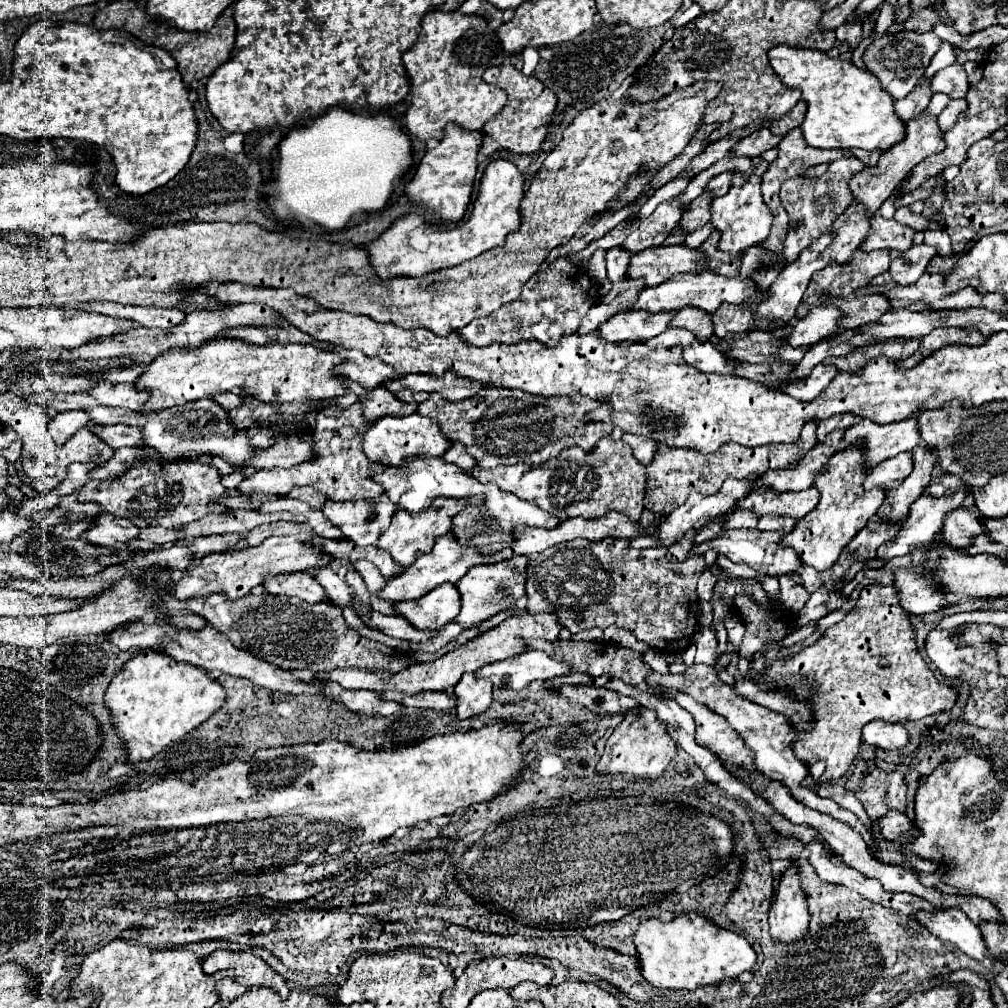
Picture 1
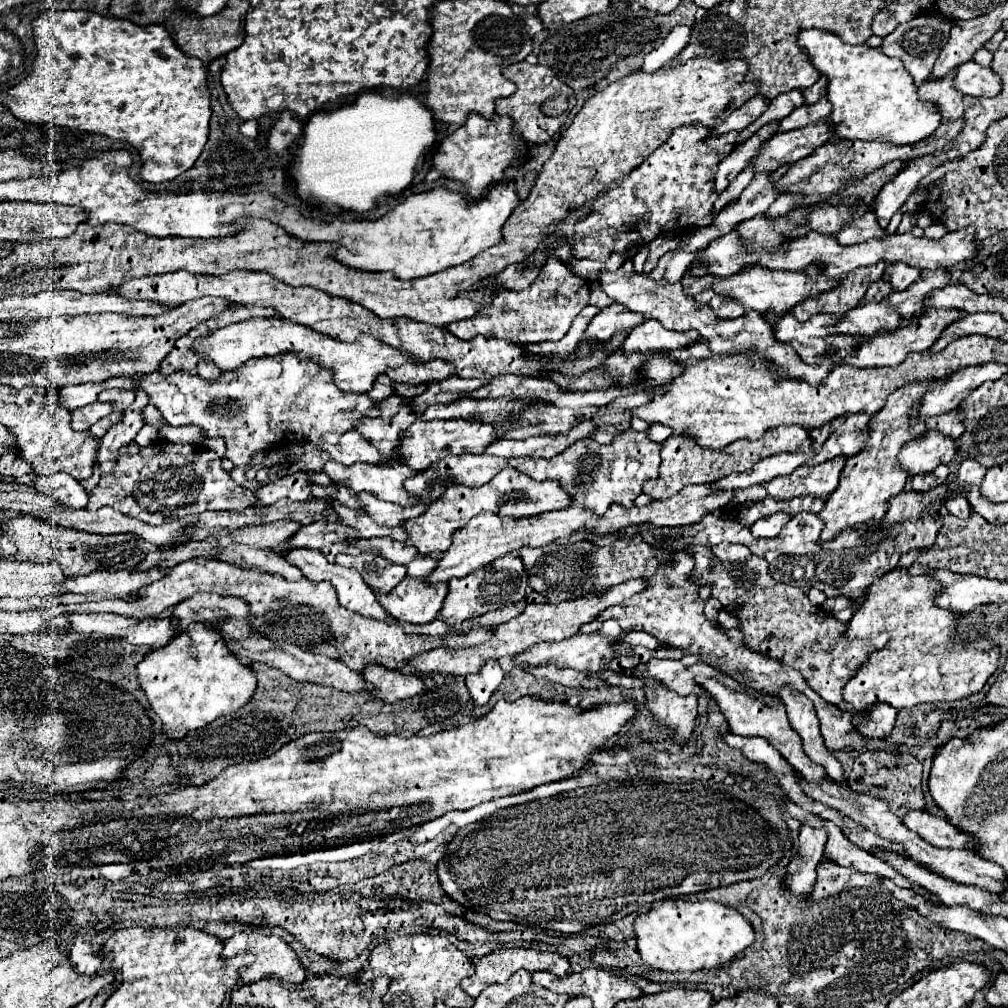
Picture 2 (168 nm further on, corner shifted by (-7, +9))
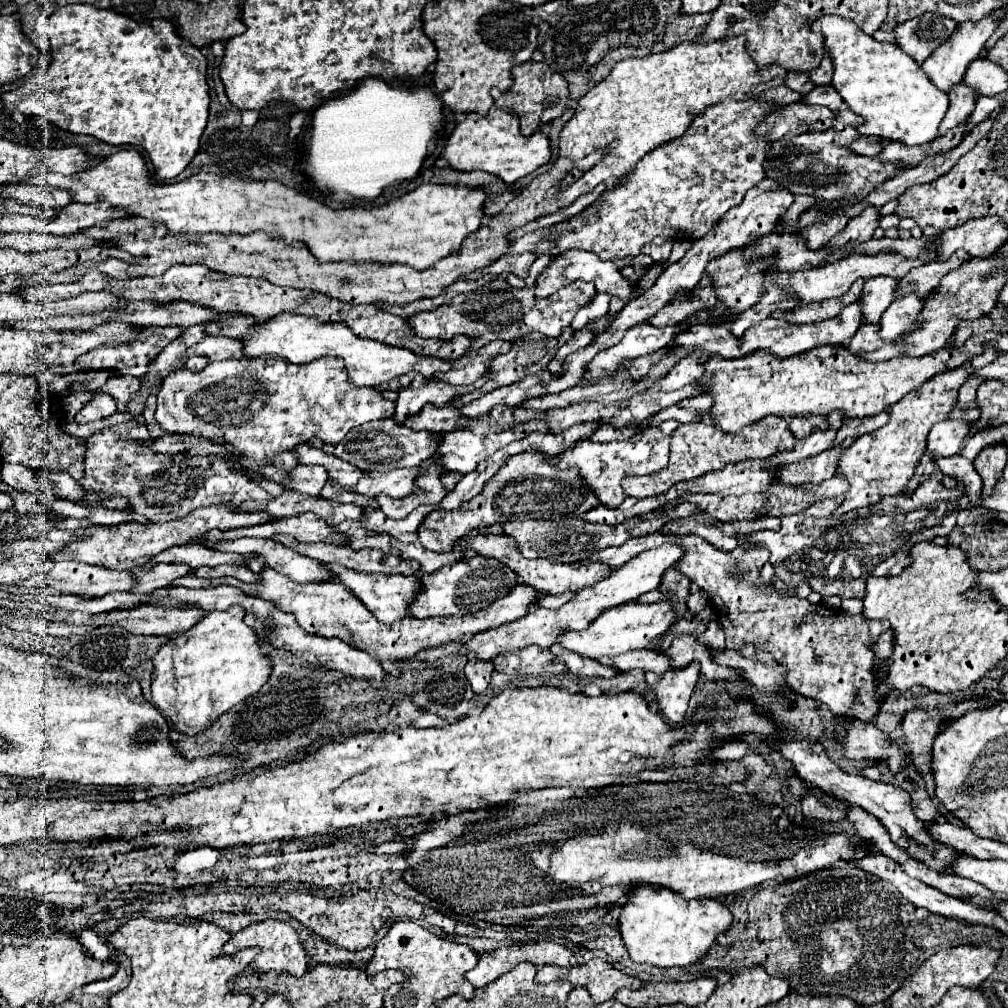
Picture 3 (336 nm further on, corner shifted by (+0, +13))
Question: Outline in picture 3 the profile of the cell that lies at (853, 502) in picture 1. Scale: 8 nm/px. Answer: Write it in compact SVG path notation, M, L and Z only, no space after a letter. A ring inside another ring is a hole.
M986 348L980 356L972 358L970 362L962 364L960 368L930 378L928 382L922 384L920 390L908 392L902 400L898 400L894 406L888 408L890 422L886 426L882 426L874 432L862 434L860 438L856 438L856 442L852 446L848 446L840 456L838 468L840 468L840 474L850 482L850 490L846 494L844 504L836 510L836 516L846 514L854 508L870 506L886 494L904 492L908 480L914 474L914 468L918 466L918 462L926 450L926 436L928 436L930 428L936 422L946 420L950 410L954 408L956 398L958 398L958 386L962 386L962 382L966 382L972 376L974 368L982 368L982 366L994 362L994 358L998 358L998 350Z

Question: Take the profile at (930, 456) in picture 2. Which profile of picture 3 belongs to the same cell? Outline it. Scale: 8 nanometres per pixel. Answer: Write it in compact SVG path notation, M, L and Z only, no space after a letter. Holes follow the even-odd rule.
M946 418L938 422L930 434L928 434L928 448L926 452L930 456L954 456L962 452L964 438L970 434L972 422L962 420L962 418Z

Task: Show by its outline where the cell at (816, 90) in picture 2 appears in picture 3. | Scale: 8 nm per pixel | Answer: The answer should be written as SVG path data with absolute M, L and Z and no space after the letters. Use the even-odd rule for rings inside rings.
M822 58L818 70L810 72L810 80L812 80L814 84L818 84L818 86L820 86L820 84L830 84L830 78L834 76L832 72L834 72L834 68L830 66L830 58Z

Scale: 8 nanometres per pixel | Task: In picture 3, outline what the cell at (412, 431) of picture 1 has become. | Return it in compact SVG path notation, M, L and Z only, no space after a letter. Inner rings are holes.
M532 420L516 426L514 430L506 430L500 434L490 432L486 436L456 428L454 432L442 434L442 442L434 458L444 458L444 468L450 472L468 474L468 472L474 472L478 464L488 460L496 450L500 450L502 446L514 440L522 440L530 432L550 432L550 426L548 422Z

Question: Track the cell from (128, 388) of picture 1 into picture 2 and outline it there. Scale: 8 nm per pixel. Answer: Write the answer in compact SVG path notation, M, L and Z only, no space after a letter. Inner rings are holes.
M295 354L249 360L247 364L243 364L233 372L223 372L215 382L203 380L197 374L185 370L173 372L169 376L155 370L155 374L139 374L139 376L135 374L133 378L139 380L135 390L145 390L149 396L149 404L157 406L169 424L173 426L199 424L207 436L221 436L227 444L225 456L237 466L249 462L253 452L283 442L325 440L327 444L337 444L341 434L351 430L359 422L359 418L379 416L375 402L371 402L367 394L349 394L339 390L333 384L329 370L321 370L315 362L299 360Z

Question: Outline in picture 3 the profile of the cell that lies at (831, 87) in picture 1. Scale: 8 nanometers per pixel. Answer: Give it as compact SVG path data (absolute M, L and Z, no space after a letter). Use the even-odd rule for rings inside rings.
M822 16L812 24L812 30L824 34L824 48L832 56L832 86L850 110L866 120L858 126L862 136L882 136L906 146L920 146L938 138L938 126L948 110L948 94L930 82L914 58L896 44L878 42L872 36L862 34L862 30L846 18Z

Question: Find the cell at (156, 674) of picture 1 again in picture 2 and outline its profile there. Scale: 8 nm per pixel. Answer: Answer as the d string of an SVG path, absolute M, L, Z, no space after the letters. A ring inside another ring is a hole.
M193 624L187 630L183 630L181 634L177 634L167 646L145 654L145 658L137 664L137 678L139 678L141 690L147 696L151 710L161 720L163 732L175 740L183 738L189 730L197 730L197 728L213 722L215 718L219 718L223 714L231 714L231 712L239 710L245 702L249 702L249 698L253 696L253 690L257 686L257 678L253 676L251 668L241 664L227 650L223 636L213 626L207 626L207 624Z

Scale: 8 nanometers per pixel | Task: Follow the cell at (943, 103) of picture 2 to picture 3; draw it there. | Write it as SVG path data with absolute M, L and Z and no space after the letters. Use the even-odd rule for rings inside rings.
M1004 14L1002 16L986 16L986 18L980 18L978 22L962 22L962 24L958 24L958 28L954 30L954 34L924 60L922 70L930 76L930 80L940 90L950 92L950 88L964 78L966 68L970 66L970 62L974 62L978 58L980 50L984 48L986 40L992 36L992 32L1000 26L1002 18L1004 18Z

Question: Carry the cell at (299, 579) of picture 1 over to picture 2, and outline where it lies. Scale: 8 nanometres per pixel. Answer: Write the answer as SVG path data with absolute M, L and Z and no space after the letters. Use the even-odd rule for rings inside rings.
M235 546L233 550L223 550L219 554L219 560L225 560L229 564L241 564L245 568L257 568L257 570L267 570L267 574L281 574L289 582L297 582L303 578L301 570L297 566L291 566L281 558L281 554L273 550L259 550L259 548L249 548L249 546Z

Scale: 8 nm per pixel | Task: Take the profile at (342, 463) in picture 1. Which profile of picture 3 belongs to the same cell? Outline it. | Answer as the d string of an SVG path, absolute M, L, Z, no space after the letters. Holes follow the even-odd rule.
M416 374L412 384L398 392L394 420L398 424L402 424L404 416L418 414L418 410L422 410L424 404L446 406L448 402L452 402L456 396L462 396L462 394L466 394L466 388L462 388L462 386L452 386L452 384L446 384L446 382L426 380L420 374Z

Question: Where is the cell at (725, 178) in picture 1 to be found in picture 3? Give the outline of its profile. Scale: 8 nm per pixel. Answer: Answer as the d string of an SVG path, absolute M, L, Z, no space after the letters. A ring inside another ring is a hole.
M840 110L838 112L838 118L834 120L834 124L832 124L832 128L834 130L844 130L846 126L860 126L862 124L862 118L858 116L858 114L854 114L852 110Z

